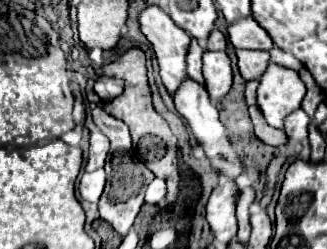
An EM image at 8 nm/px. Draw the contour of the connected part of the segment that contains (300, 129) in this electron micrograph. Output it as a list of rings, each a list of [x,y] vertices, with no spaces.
[[[299,108],[285,118],[285,128],[283,130],[285,130],[289,140],[303,142],[303,140],[307,140],[307,124],[309,124],[309,116]]]

